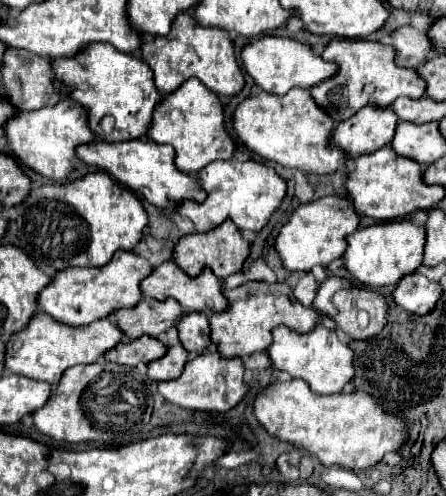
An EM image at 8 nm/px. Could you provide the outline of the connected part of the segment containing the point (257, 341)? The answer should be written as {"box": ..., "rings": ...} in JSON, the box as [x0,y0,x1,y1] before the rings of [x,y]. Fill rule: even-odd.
{"box":[209,282,317,358],"rings":[[[245,282],[233,290],[223,290],[227,298],[227,310],[213,312],[209,318],[211,344],[223,358],[251,356],[253,352],[263,352],[271,344],[271,330],[277,326],[289,326],[297,332],[309,332],[317,322],[317,312],[313,308],[301,306],[287,284],[267,284],[267,282]]]}

